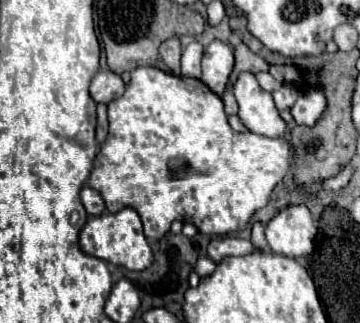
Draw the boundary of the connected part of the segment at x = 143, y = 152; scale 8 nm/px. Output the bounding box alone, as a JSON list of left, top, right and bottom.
[88,67,290,239]

